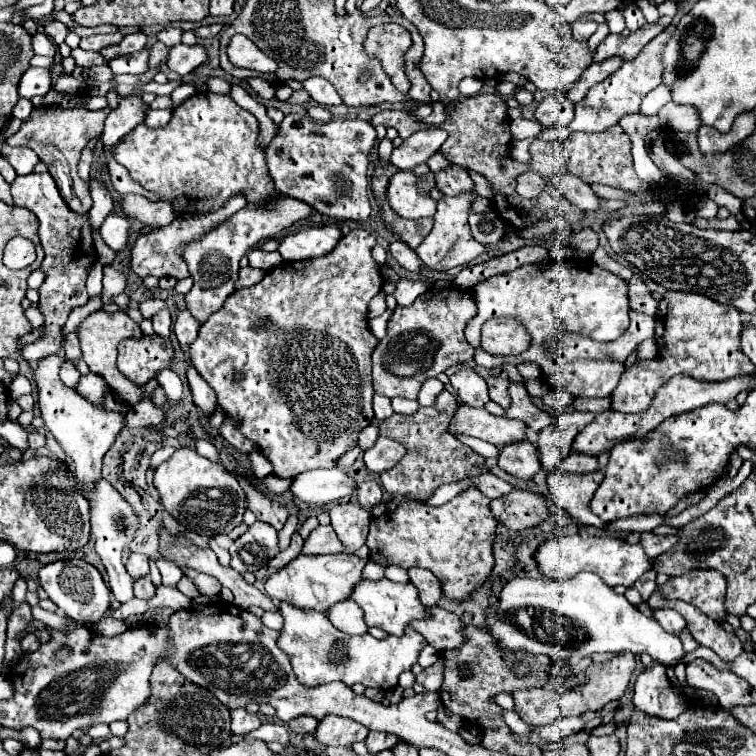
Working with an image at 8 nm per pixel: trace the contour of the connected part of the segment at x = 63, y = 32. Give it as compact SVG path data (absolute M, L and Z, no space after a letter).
M51 21L51 23L45 23L43 25L43 29L45 29L45 33L47 33L47 37L51 37L57 45L61 45L61 43L65 43L65 37L67 37L70 32L68 27L65 27L63 23L59 23L59 21Z

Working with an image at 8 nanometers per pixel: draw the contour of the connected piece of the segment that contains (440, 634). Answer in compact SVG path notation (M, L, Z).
M431 607L429 613L431 613L429 619L411 623L411 627L415 631L419 631L427 639L429 645L433 645L439 653L457 649L459 645L463 645L463 641L465 641L463 629L465 627L455 613L445 611L441 607Z

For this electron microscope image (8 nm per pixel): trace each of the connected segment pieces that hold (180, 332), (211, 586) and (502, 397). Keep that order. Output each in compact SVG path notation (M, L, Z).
M184 310L180 312L174 324L174 333L181 345L190 345L198 336L201 324Z
M183 569L183 573L195 583L195 587L199 589L201 595L211 595L211 597L219 595L221 583L215 577L205 575L205 573L199 573L199 571L193 571L193 569Z
M487 377L487 385L489 385L489 393L491 399L495 403L499 403L503 409L509 409L511 405L511 397L509 397L509 381L507 379L499 379L499 377Z

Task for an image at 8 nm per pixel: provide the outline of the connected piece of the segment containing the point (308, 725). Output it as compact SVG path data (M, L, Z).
M303 715L303 717L295 717L295 719L291 719L289 721L289 729L291 731L295 731L295 733L301 733L301 735L307 735L307 733L315 733L315 729L317 729L317 719L313 719L313 717L309 717L309 715Z

